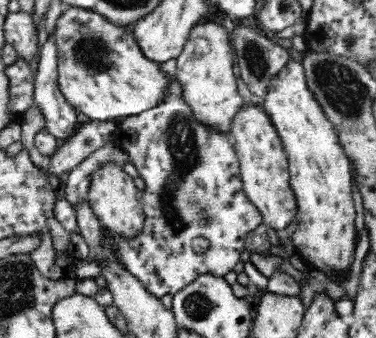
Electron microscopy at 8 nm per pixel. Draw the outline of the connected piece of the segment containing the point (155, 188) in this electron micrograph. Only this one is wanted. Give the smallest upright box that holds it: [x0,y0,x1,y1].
[110,80,262,297]

